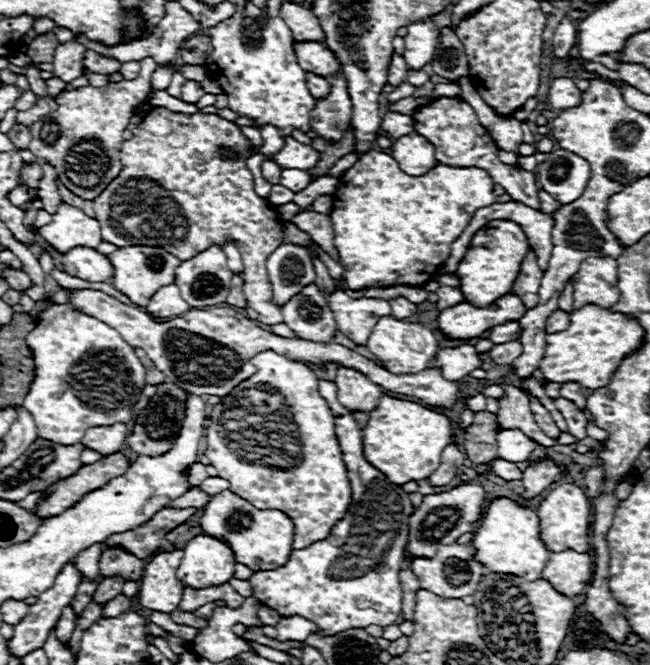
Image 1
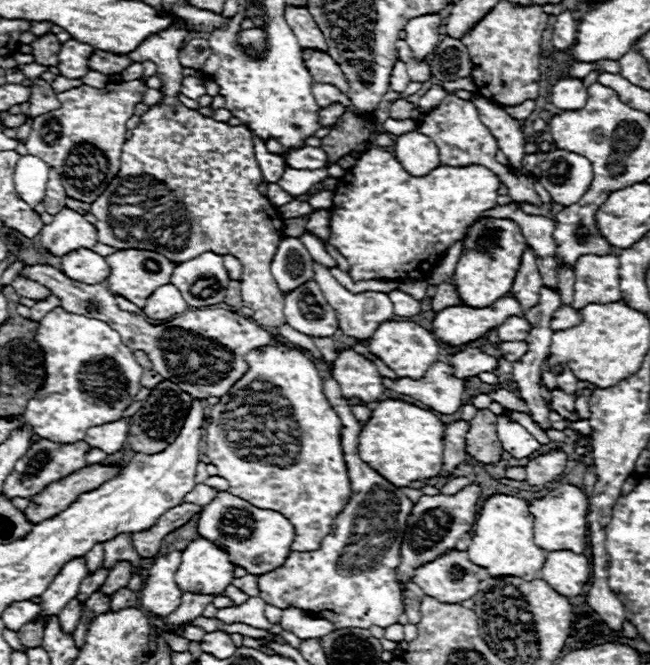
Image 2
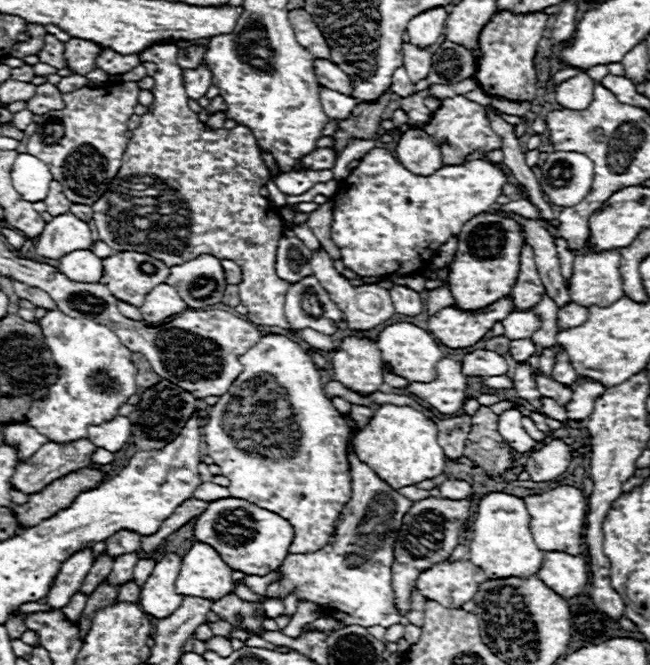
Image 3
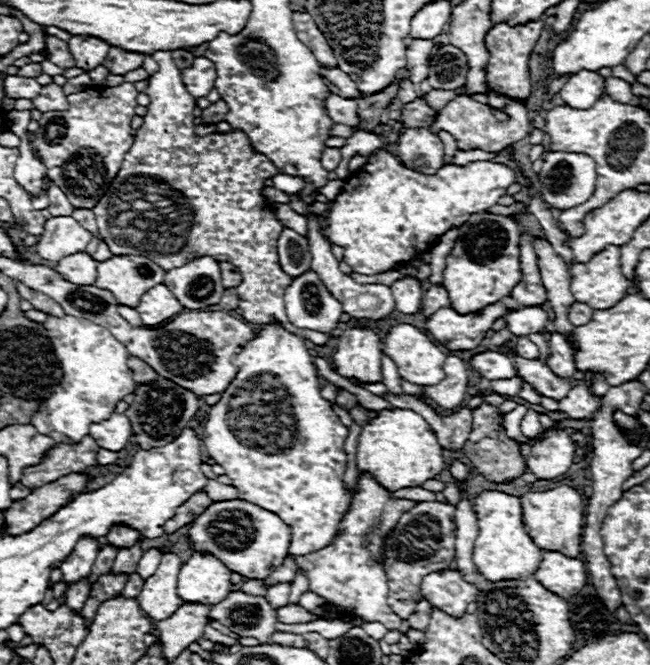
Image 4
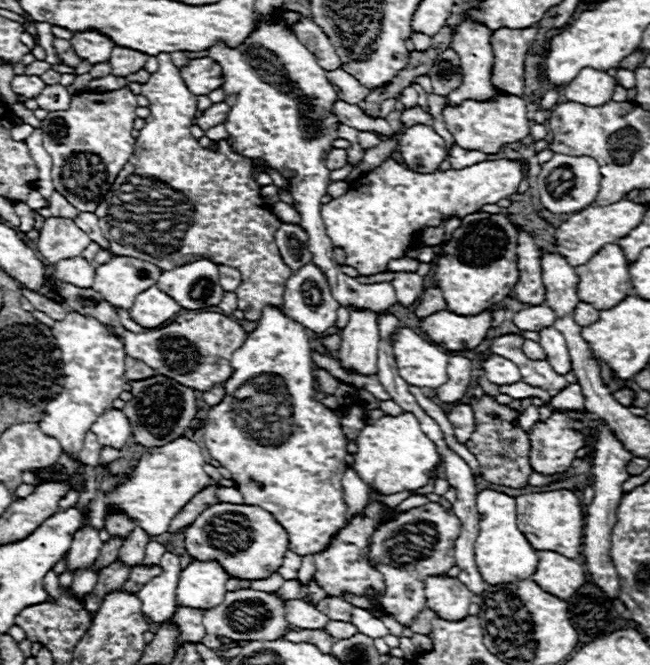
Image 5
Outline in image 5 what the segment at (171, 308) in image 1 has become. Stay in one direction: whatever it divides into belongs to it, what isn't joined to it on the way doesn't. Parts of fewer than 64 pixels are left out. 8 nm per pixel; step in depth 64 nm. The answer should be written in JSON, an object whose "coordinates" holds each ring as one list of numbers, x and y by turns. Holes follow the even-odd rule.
{"coordinates":[[152,286,146,292,138,294,134,306,130,308,130,314,140,326,154,328,154,326,160,326,162,322,174,318,180,310,182,308,174,298,170,298,158,286]]}

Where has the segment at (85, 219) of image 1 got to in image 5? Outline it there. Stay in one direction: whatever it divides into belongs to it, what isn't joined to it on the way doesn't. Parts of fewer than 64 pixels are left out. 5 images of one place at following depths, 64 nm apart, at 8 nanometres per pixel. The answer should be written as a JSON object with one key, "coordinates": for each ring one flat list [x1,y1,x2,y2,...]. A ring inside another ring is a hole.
{"coordinates":[[46,218,40,238,36,242,38,252,48,264,56,264,62,258,82,254,92,240,70,218]]}

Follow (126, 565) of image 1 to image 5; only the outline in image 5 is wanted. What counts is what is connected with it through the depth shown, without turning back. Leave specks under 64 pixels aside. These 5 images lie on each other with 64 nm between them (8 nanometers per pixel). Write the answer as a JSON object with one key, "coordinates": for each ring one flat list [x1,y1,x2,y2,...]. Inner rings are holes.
{"coordinates":[[110,514,106,518,106,530,108,530,110,538,124,538,126,540,134,528,136,528,136,524,130,518,126,518,124,514]]}

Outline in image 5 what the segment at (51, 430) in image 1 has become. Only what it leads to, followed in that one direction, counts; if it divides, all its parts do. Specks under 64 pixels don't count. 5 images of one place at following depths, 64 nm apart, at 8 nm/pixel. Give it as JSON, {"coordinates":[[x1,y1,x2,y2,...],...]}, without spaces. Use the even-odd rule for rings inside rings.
{"coordinates":[[68,314,64,320,56,320,50,330,62,352,64,384,62,392,46,404,38,426,44,434,58,438,64,452,78,452,82,448,84,434,90,430,94,420,110,410,112,402,120,398,122,392,130,392,130,384,124,378,126,352,122,342,108,334,100,322,80,314]]}

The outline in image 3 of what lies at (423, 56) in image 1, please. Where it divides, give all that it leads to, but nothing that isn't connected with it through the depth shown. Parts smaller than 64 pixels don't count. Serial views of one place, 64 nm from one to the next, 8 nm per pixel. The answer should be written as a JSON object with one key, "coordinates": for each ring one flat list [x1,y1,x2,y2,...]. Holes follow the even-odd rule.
{"coordinates":[[434,8,434,10,426,10,422,14,418,14,416,18,412,18,408,22,408,38,410,44,426,48,438,42,438,38,444,34,444,22,448,18,446,8]]}

